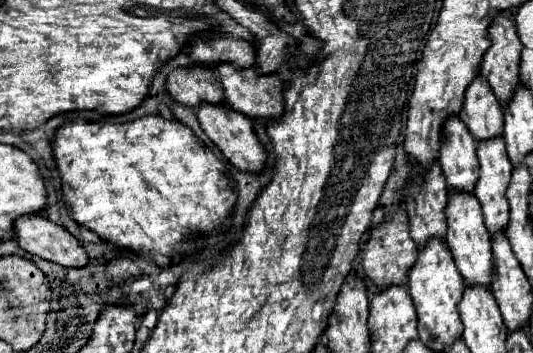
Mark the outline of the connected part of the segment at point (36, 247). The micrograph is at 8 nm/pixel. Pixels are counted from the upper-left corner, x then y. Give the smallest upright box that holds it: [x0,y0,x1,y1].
[16,214,90,268]

